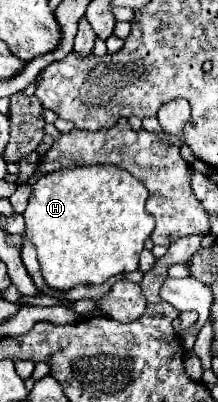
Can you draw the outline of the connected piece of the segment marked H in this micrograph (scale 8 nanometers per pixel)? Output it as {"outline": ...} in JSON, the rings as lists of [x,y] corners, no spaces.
{"outline":[[[114,164],[60,168],[60,172],[38,178],[32,184],[30,202],[22,216],[26,220],[26,236],[38,250],[38,262],[46,284],[56,290],[70,290],[78,284],[102,284],[116,274],[134,272],[144,242],[154,230],[154,218],[144,208],[146,200],[146,186]]]}

